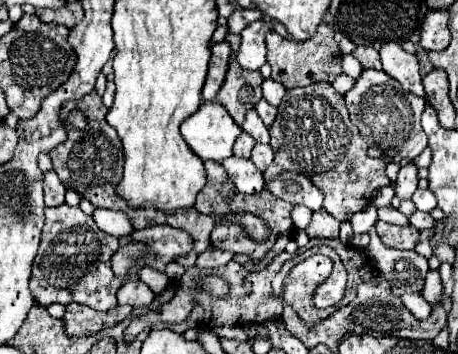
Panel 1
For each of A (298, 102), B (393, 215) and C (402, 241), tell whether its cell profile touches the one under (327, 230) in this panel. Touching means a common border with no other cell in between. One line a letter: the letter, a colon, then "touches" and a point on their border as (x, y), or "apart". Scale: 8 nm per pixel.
A: touches (331, 215)
B: apart
C: apart

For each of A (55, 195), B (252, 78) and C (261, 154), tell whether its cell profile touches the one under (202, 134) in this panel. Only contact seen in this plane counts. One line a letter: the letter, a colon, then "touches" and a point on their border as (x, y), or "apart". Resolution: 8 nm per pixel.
A: apart
B: touches (228, 113)
C: apart

